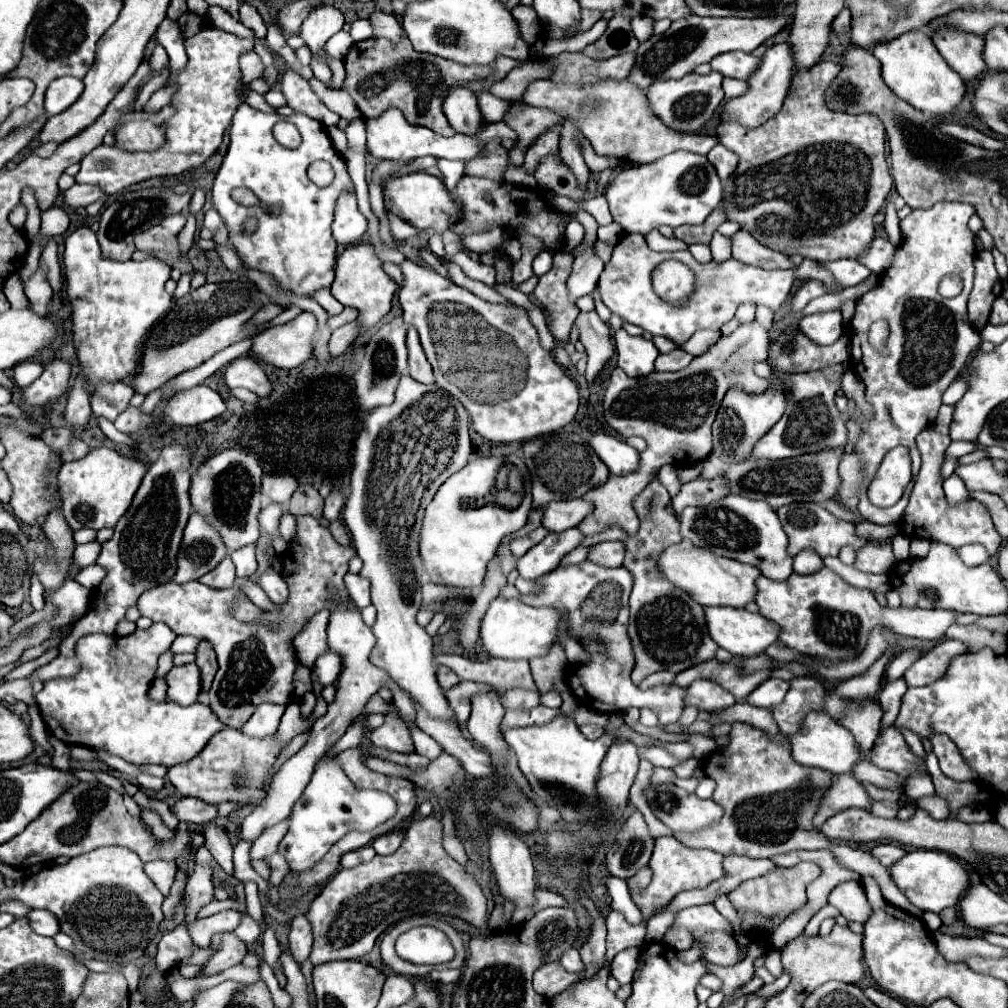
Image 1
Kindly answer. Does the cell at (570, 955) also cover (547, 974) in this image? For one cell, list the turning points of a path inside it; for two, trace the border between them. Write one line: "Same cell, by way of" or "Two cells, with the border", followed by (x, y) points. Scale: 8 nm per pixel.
Two cells, with the border (559, 961), (567, 969), (567, 972), (581, 973), (582, 969), (585, 968)

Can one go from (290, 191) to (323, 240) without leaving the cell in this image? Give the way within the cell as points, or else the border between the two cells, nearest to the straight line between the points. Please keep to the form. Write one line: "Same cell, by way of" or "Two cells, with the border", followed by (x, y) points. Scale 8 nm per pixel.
Same cell, by way of (309, 213)

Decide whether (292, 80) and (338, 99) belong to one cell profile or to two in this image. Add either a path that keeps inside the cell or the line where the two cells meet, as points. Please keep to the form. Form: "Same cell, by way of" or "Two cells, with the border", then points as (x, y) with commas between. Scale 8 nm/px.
Two cells, with the border (309, 81), (309, 84), (312, 86), (312, 89), (322, 98), (322, 101), (333, 112), (339, 114), (340, 118)

